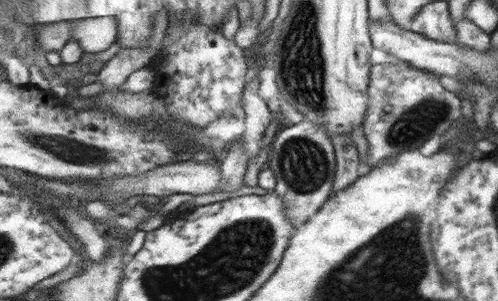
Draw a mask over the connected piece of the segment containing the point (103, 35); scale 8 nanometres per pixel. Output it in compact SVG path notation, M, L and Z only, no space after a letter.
M115 17L70 20L68 24L69 36L79 42L85 53L106 51L117 41L117 20Z

